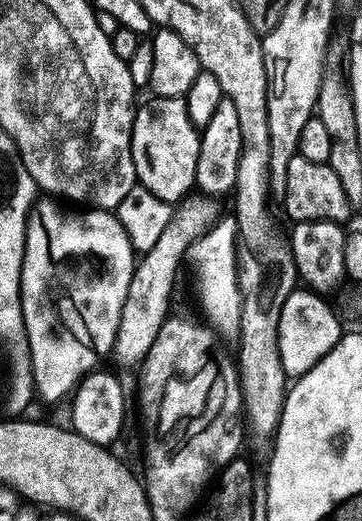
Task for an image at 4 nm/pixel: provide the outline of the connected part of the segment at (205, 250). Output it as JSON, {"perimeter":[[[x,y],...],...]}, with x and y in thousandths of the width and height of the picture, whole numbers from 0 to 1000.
{"perimeter":[[[616,418],[586,434],[522,480],[522,499],[539,505],[539,530],[550,536],[550,583],[572,605],[569,620],[597,639],[619,637],[638,649],[657,647],[663,532],[655,528],[655,432],[646,420]]]}

